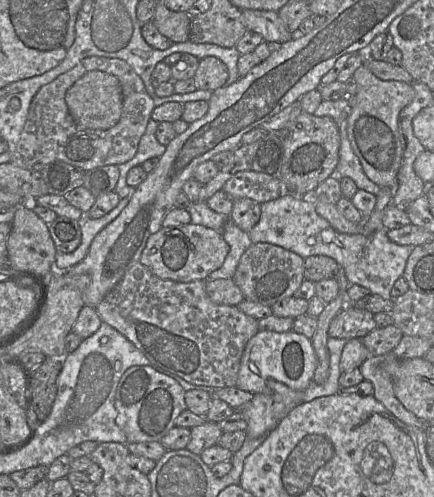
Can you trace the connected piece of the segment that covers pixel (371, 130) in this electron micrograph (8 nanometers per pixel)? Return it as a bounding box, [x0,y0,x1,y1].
[347,64,414,188]

